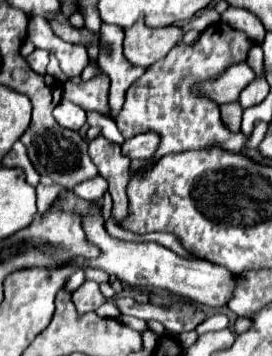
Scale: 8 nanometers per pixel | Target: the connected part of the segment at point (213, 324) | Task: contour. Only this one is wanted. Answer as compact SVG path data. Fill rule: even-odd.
M217 314L208 317L203 323L196 327L198 335L202 335L209 331L217 331L227 328L229 325L229 319L224 314Z

